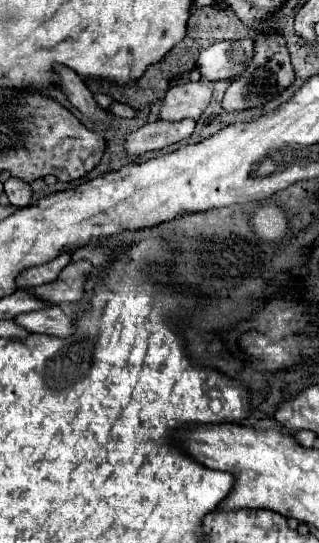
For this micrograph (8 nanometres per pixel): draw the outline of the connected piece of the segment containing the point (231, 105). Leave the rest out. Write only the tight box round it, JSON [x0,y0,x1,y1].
[222,34,294,112]

